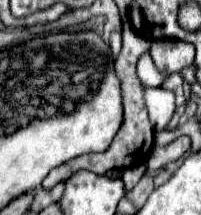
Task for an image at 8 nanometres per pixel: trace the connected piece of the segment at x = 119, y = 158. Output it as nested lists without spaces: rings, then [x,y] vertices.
[[[124,25],[124,29],[122,29],[122,51],[120,51],[120,55],[116,59],[116,65],[114,65],[116,67],[116,75],[120,79],[120,89],[122,89],[124,121],[122,121],[116,137],[112,139],[112,143],[110,143],[110,147],[106,151],[102,151],[102,153],[86,153],[86,155],[80,155],[76,159],[66,161],[64,165],[58,165],[42,181],[44,189],[50,189],[50,187],[54,187],[60,181],[66,181],[78,169],[88,169],[88,171],[104,175],[110,169],[126,169],[130,165],[138,165],[138,163],[146,161],[146,155],[150,153],[152,143],[154,143],[154,129],[152,129],[152,125],[148,121],[146,105],[144,105],[144,99],[142,99],[142,83],[136,77],[136,61],[138,61],[138,57],[144,51],[148,51],[148,47],[150,47],[150,41],[146,37],[142,37],[140,33],[136,33],[130,25]]]

